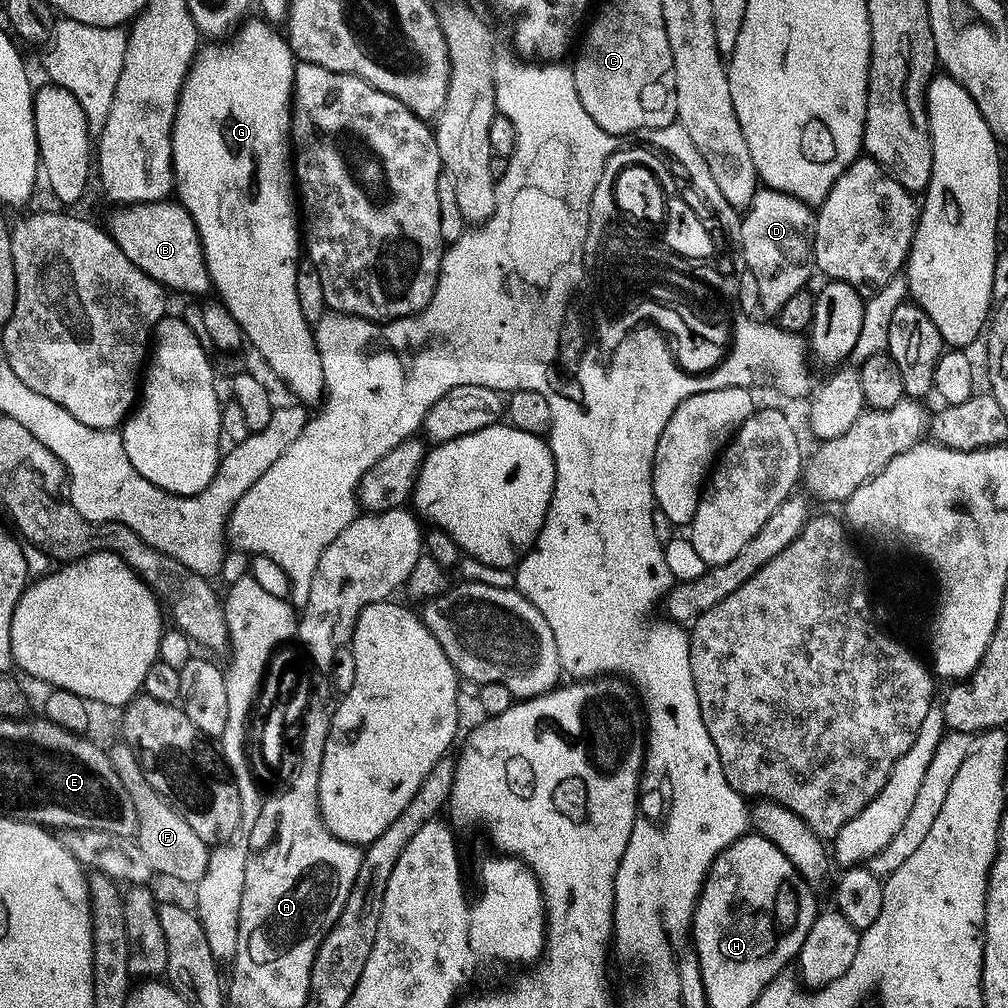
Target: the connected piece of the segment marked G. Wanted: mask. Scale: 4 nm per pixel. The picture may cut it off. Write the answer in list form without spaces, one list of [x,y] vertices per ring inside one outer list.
[[[263,19],[250,20],[235,33],[236,41],[226,45],[221,52],[216,48],[201,47],[196,53],[196,59],[192,61],[191,68],[188,69],[182,98],[176,103],[176,118],[172,121],[174,192],[179,203],[184,205],[184,209],[192,216],[192,221],[196,224],[200,244],[204,248],[204,261],[208,267],[211,287],[214,292],[216,288],[217,294],[221,296],[217,297],[227,308],[228,313],[236,319],[236,325],[240,327],[243,339],[262,352],[262,356],[266,358],[274,374],[297,396],[299,403],[305,406],[313,406],[312,404],[316,403],[319,405],[326,396],[322,358],[318,354],[313,325],[309,324],[302,314],[302,306],[298,306],[298,290],[296,289],[296,266],[302,256],[302,232],[298,227],[298,192],[294,187],[294,152],[290,147],[294,57],[291,48],[288,47],[287,39],[281,33],[279,36]]]

